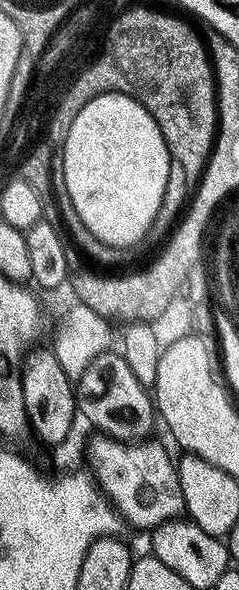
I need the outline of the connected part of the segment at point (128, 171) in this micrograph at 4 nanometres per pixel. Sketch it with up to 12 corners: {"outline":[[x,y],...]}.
{"outline":[[97,94],[62,155],[103,247],[162,210],[170,150],[139,99]]}

